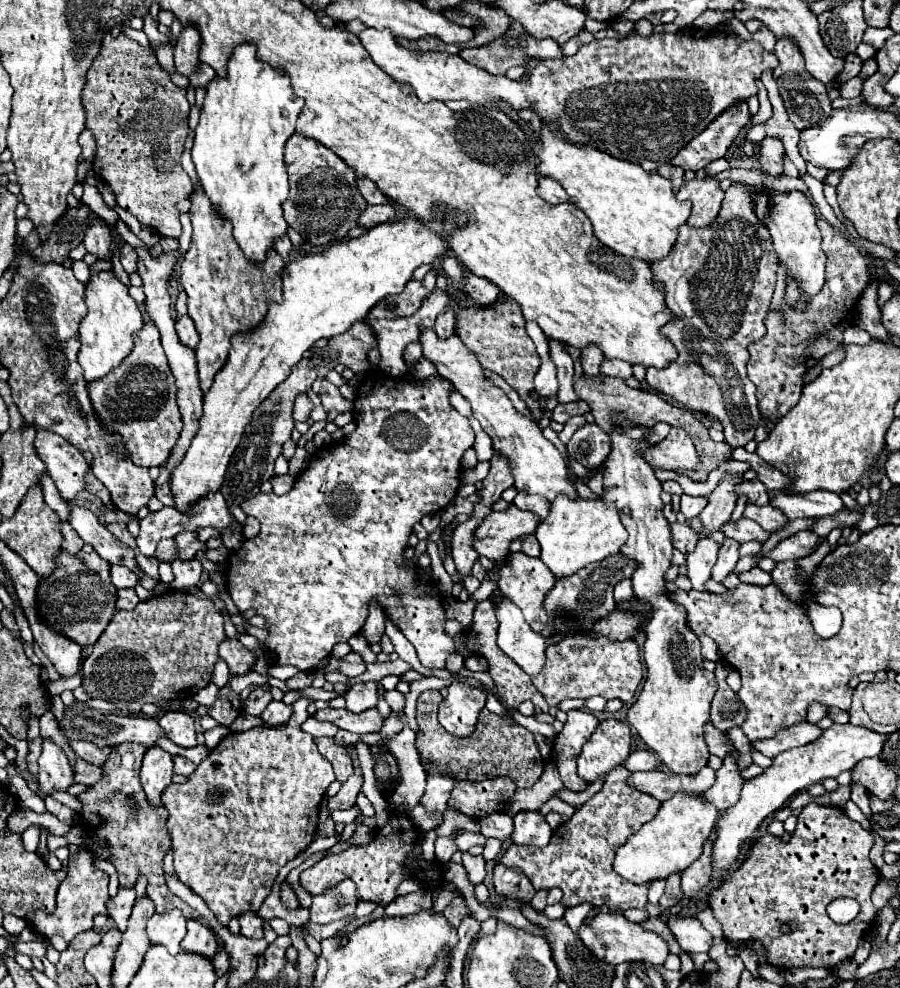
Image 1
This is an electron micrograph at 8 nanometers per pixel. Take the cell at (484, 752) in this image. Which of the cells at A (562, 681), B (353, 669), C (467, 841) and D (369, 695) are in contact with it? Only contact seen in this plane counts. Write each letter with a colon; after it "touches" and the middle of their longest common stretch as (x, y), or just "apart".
A: apart
B: apart
C: apart
D: apart

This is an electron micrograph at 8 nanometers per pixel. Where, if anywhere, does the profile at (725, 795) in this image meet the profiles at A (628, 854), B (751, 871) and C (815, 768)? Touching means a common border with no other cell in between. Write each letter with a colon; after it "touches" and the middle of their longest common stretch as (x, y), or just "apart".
A: touches (711, 804)
B: apart
C: touches (735, 803)

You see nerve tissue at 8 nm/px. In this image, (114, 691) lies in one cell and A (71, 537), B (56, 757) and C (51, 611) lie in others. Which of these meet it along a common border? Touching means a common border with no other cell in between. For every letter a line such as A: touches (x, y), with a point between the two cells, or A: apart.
A: apart
B: apart
C: touches (102, 630)

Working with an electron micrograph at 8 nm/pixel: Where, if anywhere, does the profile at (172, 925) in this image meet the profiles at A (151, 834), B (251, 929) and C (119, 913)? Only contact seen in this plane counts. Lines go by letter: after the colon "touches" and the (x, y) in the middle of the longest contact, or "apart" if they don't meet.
A: touches (173, 909)
B: apart
C: apart

